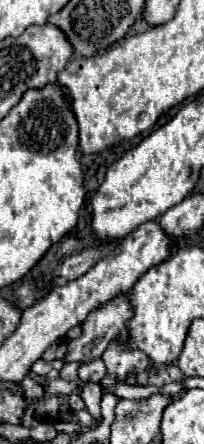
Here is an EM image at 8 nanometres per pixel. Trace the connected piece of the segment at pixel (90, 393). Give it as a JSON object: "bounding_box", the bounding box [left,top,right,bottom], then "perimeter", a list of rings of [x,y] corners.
{"bounding_box":[82,383,102,417],"perimeter":[[[86,383],[82,391],[82,399],[86,403],[86,409],[92,417],[100,415],[100,401],[102,401],[102,389],[98,383]]]}

